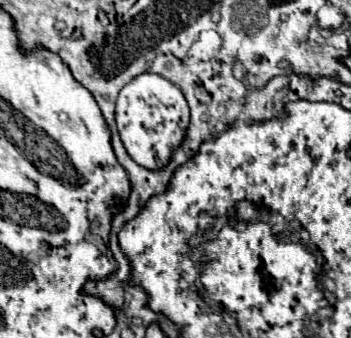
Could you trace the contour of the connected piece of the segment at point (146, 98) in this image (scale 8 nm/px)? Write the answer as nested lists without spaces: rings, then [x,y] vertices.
[[[141,73],[119,91],[115,119],[127,153],[147,169],[161,169],[185,135],[189,105],[177,85],[157,73]]]

